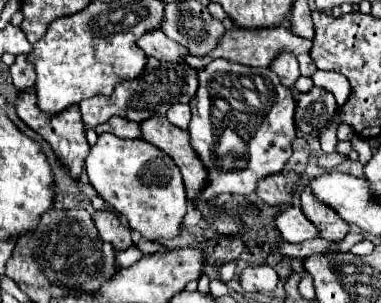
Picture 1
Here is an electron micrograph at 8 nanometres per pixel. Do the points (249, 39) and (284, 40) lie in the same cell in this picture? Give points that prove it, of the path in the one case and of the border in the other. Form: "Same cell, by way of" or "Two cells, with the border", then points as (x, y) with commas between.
Same cell, by way of (266, 41)

